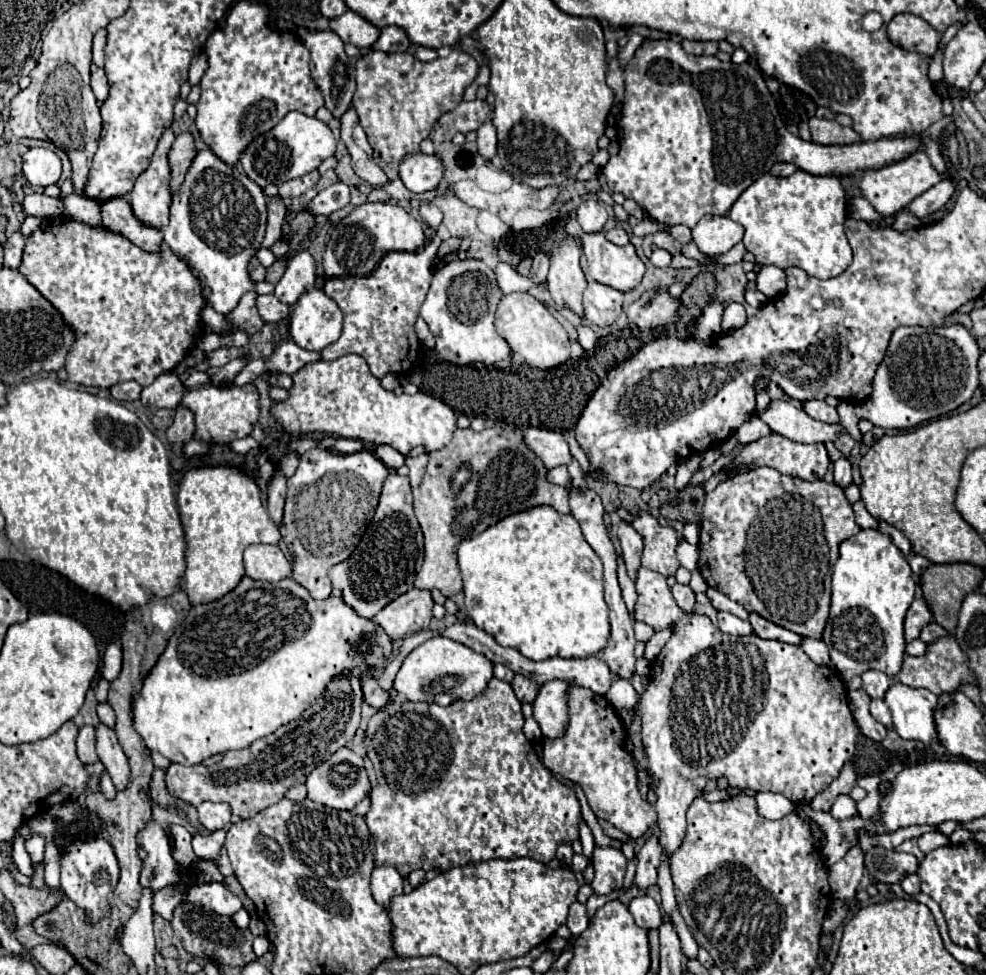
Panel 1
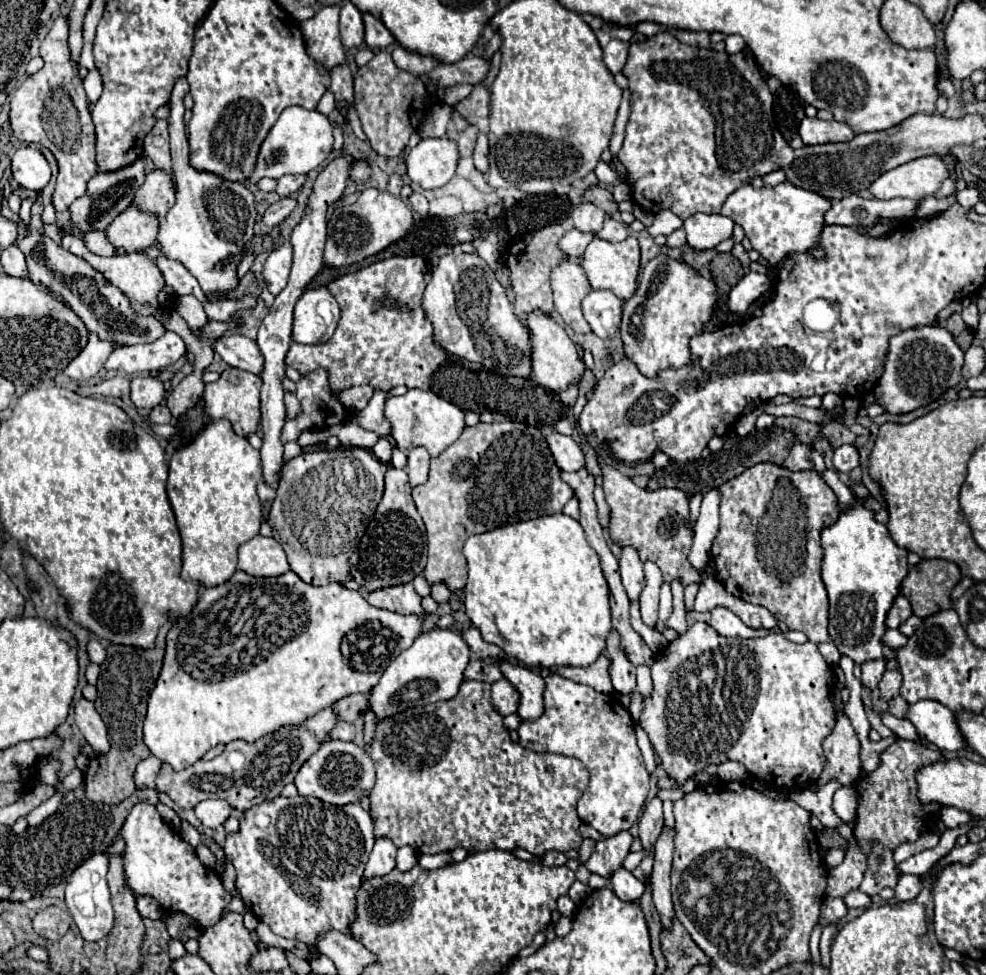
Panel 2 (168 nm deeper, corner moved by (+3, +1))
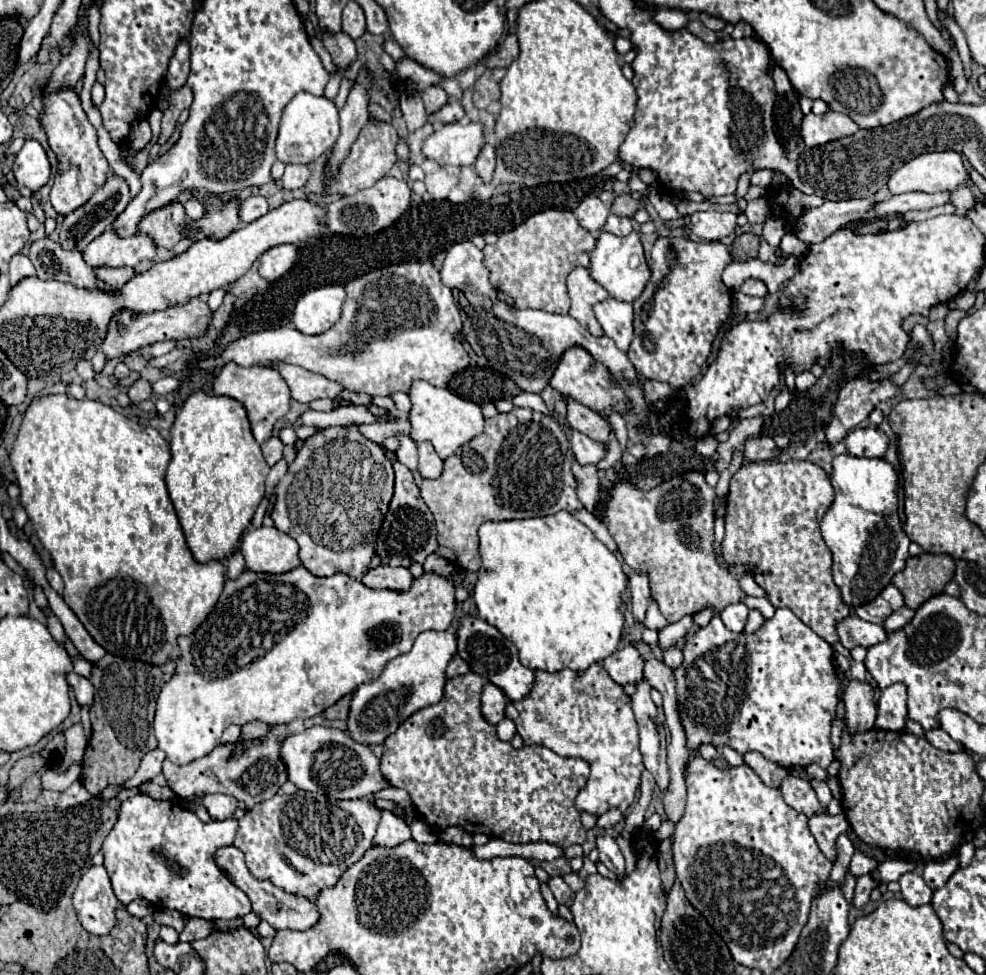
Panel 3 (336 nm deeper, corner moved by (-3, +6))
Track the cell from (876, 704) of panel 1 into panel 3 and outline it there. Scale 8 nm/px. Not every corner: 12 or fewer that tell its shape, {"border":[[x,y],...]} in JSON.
{"border":[[941,728],[925,730],[925,740],[939,750],[963,750]]}

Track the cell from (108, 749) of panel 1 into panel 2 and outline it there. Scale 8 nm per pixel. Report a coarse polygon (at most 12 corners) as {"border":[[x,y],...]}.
{"border":[[89,699],[75,703],[75,723],[95,753],[107,753],[107,727]]}

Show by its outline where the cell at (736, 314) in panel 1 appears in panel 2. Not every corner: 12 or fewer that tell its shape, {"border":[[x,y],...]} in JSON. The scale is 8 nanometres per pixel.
{"border":[[747,273],[729,293],[729,311],[746,315],[769,287],[767,275]]}

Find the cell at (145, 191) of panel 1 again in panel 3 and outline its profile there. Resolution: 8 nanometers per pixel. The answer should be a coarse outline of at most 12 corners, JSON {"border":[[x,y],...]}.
{"border":[[107,228],[85,248],[97,266],[139,266],[157,246],[147,234]]}

